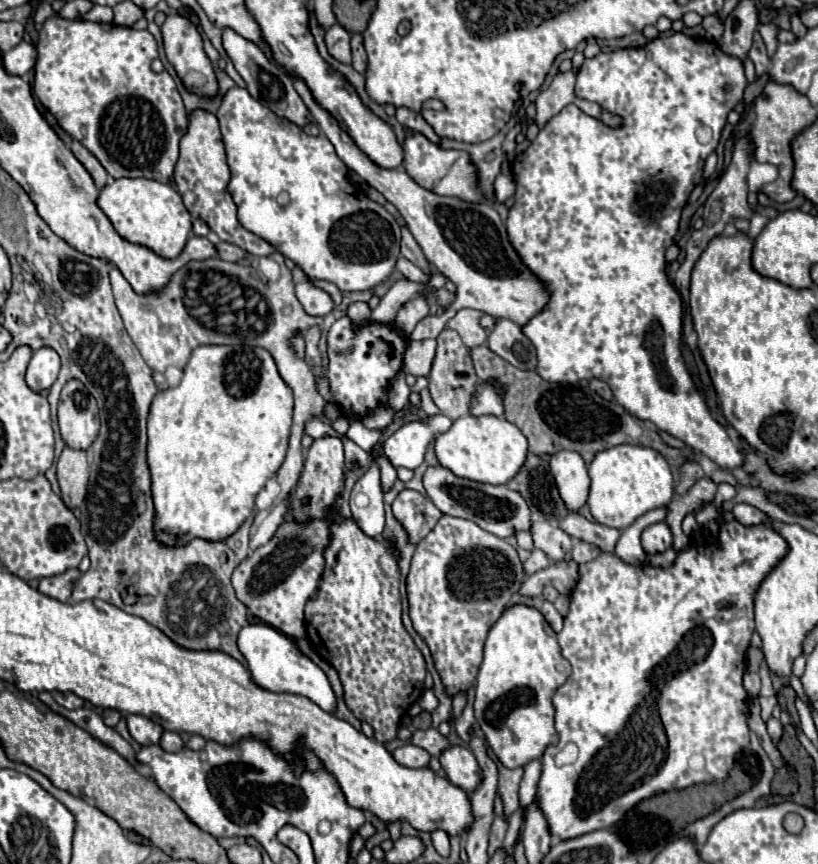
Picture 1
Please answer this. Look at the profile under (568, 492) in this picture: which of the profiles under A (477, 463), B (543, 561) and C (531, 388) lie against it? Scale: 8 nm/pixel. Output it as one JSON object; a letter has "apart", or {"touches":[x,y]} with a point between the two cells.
{"A":"apart","B":"apart","C":{"touches":[573,451]}}

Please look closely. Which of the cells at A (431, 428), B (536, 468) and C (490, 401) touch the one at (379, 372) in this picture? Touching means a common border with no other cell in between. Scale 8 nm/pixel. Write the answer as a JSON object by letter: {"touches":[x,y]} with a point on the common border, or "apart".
{"A":"apart","B":"apart","C":"apart"}

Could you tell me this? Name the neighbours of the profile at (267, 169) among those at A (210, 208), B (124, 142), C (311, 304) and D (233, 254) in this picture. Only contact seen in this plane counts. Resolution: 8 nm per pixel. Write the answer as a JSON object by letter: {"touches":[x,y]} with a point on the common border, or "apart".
{"A":{"touches":[231,194]},"B":"apart","C":{"touches":[303,271]},"D":"apart"}

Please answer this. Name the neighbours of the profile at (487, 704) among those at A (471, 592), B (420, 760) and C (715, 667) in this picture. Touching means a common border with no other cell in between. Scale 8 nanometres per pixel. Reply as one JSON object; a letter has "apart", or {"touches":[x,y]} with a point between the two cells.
{"A":{"touches":[484,643]},"B":"apart","C":{"touches":[555,692]}}

